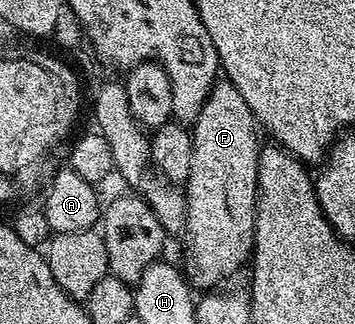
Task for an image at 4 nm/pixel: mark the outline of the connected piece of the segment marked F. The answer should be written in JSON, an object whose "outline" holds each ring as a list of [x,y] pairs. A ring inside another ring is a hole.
{"outline":[[[219,80],[208,89],[206,95],[201,102],[201,113],[199,119],[193,125],[193,137],[195,140],[195,163],[191,165],[191,174],[187,177],[185,183],[185,193],[187,195],[187,224],[185,227],[185,239],[187,238],[187,266],[185,265],[185,274],[192,287],[207,286],[203,288],[215,288],[226,278],[231,278],[239,269],[246,267],[252,261],[253,251],[255,248],[254,232],[255,232],[255,203],[259,196],[259,152],[261,141],[257,135],[251,131],[253,127],[253,119],[251,117],[251,109],[249,104],[245,104],[245,96],[241,96],[241,92],[235,90],[234,84],[226,80]]]}

